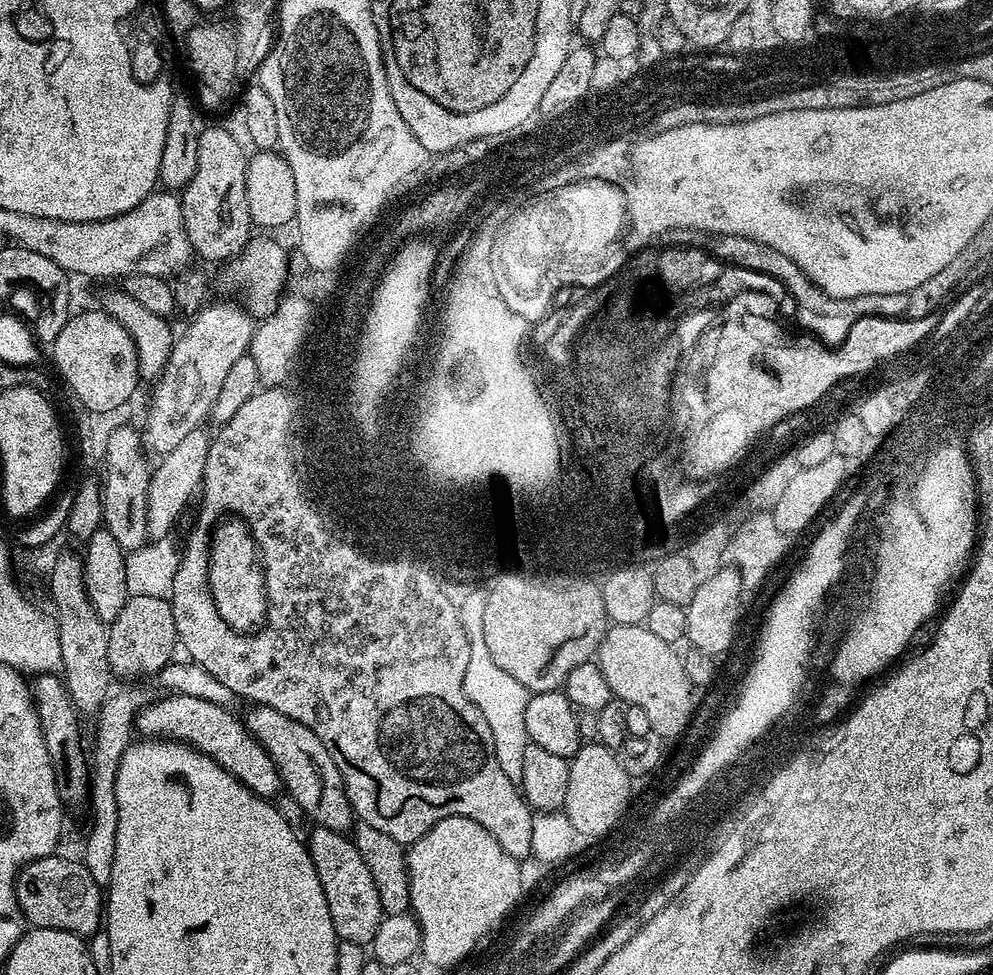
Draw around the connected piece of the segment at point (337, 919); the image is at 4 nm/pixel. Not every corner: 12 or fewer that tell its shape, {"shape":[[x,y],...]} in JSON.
{"shape":[[347,835],[306,836],[337,937],[371,945],[385,915]]}

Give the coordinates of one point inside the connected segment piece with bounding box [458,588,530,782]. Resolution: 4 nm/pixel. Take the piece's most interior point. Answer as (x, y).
(502, 699)

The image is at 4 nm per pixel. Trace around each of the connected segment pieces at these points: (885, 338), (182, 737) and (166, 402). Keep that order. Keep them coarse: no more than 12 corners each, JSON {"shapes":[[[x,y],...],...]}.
{"shapes":[[[939,313],[918,319],[871,316],[843,343],[820,347],[832,383],[917,349]],[[177,694],[136,715],[144,738],[206,754],[255,796],[282,792],[270,754],[230,709]],[[205,303],[151,385],[145,453],[211,415],[251,346],[243,303]]]}

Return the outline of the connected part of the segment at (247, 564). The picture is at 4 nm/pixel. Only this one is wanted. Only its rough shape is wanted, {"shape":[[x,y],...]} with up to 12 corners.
{"shape":[[238,518],[213,531],[208,586],[232,629],[267,619],[256,540]]}

